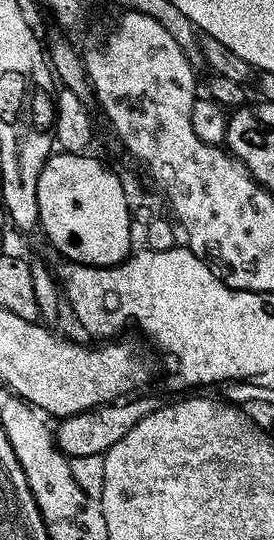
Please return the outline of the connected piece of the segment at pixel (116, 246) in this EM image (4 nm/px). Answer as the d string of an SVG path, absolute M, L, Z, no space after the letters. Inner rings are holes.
M53 153L50 154L47 162L41 164L41 176L39 177L39 185L37 186L37 193L35 196L35 210L39 220L40 230L45 230L45 235L66 255L66 260L75 263L86 263L92 267L113 267L117 263L124 263L131 254L129 242L133 239L133 231L129 228L129 206L131 200L125 194L123 185L121 184L122 176L116 175L113 171L108 171L103 164L97 159L92 159L89 153Z

